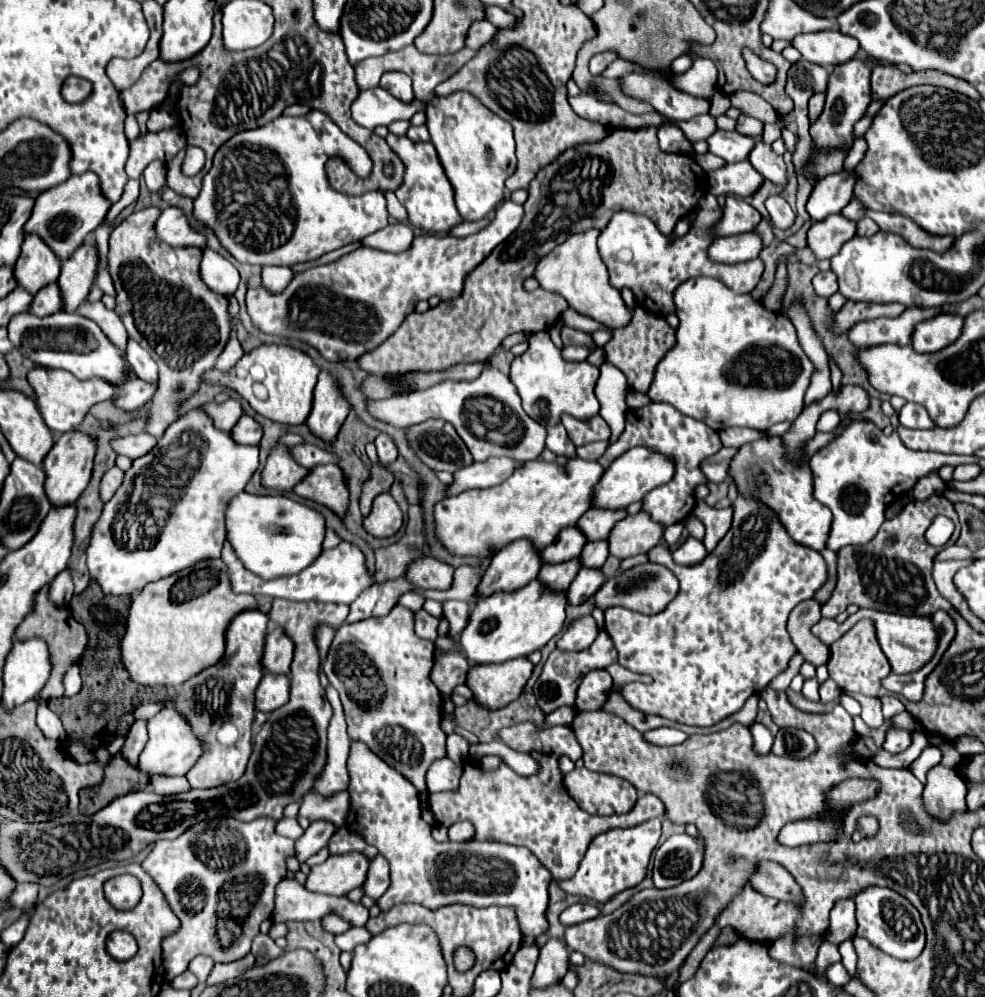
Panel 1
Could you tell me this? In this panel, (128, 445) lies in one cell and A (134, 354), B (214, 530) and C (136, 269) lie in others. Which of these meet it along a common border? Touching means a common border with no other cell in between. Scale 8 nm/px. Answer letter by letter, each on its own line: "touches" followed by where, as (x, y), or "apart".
A: apart
B: touches (147, 452)
C: touches (151, 435)

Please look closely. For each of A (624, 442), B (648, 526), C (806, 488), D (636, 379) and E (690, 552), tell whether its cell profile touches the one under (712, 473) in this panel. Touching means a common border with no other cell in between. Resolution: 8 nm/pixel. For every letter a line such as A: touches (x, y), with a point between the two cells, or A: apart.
A: touches (702, 460)
B: apart
C: touches (728, 464)
D: apart
E: apart

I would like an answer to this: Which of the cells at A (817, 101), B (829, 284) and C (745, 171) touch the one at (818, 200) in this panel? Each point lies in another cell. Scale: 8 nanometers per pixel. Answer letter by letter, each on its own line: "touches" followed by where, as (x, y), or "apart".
A: apart
B: apart
C: apart

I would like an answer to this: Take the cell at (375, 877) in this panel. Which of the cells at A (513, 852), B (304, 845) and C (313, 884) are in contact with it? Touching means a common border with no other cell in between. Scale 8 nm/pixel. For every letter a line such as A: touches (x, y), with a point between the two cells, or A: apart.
A: touches (389, 875)
B: apart
C: touches (366, 874)

